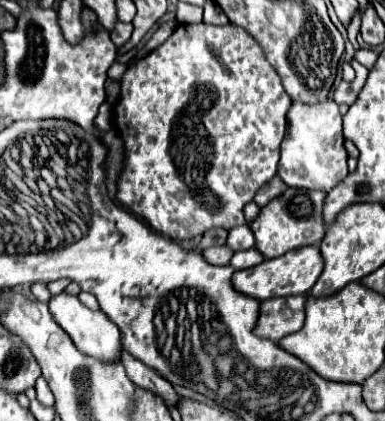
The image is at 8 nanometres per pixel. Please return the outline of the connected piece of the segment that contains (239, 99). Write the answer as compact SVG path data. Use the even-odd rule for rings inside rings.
M204 21L196 25L178 25L166 43L162 43L150 55L140 59L136 65L128 67L128 71L122 77L122 95L118 105L114 107L114 127L118 129L126 145L126 167L118 181L118 195L116 195L118 201L128 211L144 219L154 231L176 241L192 239L214 227L232 229L236 225L246 223L244 211L242 211L244 205L250 203L254 193L276 175L276 167L280 159L280 143L286 135L286 113L290 105L292 105L292 99L286 95L280 75L274 71L274 67L270 67L262 47L256 43L256 39L252 39L252 35L246 29L234 27L232 23L224 27L216 27Z

